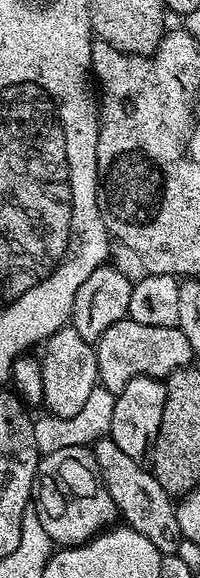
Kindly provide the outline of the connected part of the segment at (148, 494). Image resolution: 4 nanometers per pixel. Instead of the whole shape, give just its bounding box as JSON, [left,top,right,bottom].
[94,439,182,555]

